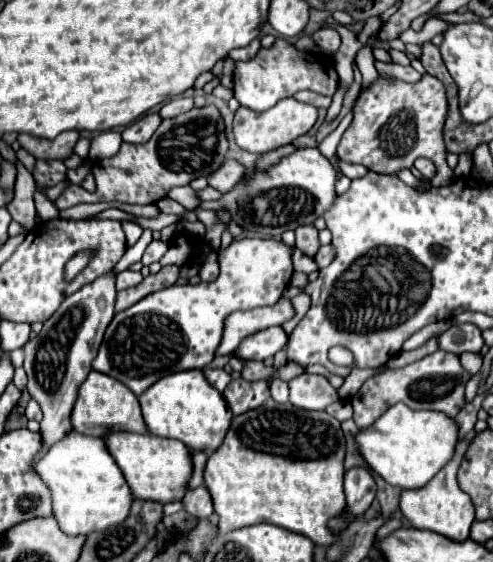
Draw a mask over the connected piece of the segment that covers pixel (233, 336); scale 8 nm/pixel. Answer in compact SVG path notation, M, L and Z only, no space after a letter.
M280 298L272 306L260 306L246 312L230 314L224 322L224 336L216 354L232 354L244 338L270 326L282 326L286 320L294 318L294 314L296 310L290 298Z

